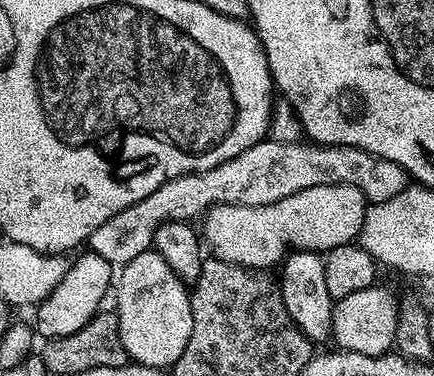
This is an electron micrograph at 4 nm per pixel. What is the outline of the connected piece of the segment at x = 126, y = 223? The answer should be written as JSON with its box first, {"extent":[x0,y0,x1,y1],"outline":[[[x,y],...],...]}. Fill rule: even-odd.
{"extent":[90,139,409,267],"outline":[[[264,139],[258,141],[253,147],[241,151],[241,155],[237,155],[217,167],[206,169],[200,173],[186,173],[177,179],[169,179],[165,183],[161,183],[161,187],[157,187],[157,191],[153,191],[153,195],[145,195],[145,199],[141,199],[141,203],[133,203],[129,207],[125,207],[125,211],[117,211],[117,215],[113,215],[113,219],[101,223],[101,227],[97,227],[97,231],[93,231],[91,236],[90,252],[101,255],[101,259],[105,259],[112,267],[122,267],[128,265],[133,259],[137,259],[137,255],[148,252],[152,248],[157,227],[161,227],[167,221],[190,222],[195,219],[191,217],[202,218],[213,205],[272,205],[289,195],[318,185],[352,185],[367,197],[368,202],[374,203],[393,199],[393,195],[406,189],[409,184],[405,170],[389,159],[374,157],[372,153],[366,153],[357,147],[303,144],[299,141],[277,142],[272,139]]]}

